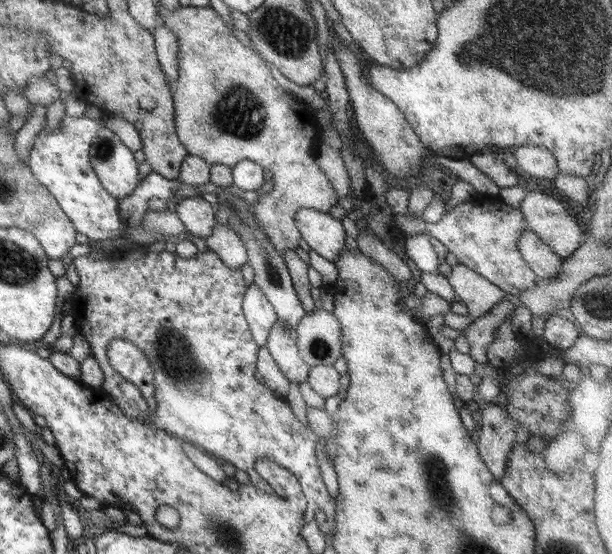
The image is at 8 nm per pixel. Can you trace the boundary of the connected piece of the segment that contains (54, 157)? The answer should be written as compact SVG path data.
M65 116L57 130L43 128L36 135L29 152L29 168L32 177L48 190L62 213L70 219L75 233L91 241L114 240L123 234L125 226L118 215L118 201L98 185L98 179L88 163L88 147L93 143L104 121L81 116Z

